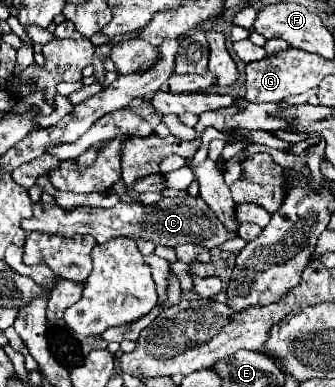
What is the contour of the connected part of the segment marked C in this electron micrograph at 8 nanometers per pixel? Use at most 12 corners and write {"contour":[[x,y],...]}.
{"contour":[[196,198],[112,208],[34,204],[26,232],[156,246],[234,238]]}

